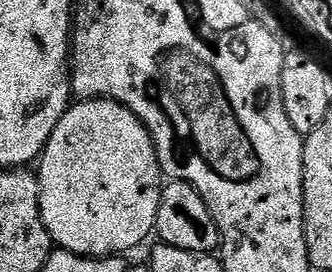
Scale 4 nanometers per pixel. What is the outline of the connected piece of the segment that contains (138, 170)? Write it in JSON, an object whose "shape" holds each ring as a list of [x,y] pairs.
{"shape":[[[88,98],[86,100],[76,101],[68,105],[67,111],[63,113],[58,124],[53,128],[53,132],[47,141],[47,147],[43,150],[41,157],[38,159],[37,177],[39,180],[39,207],[45,228],[49,232],[52,243],[58,249],[67,250],[70,254],[81,254],[84,256],[119,256],[124,252],[122,250],[131,250],[134,246],[139,246],[155,229],[155,217],[159,201],[163,195],[165,185],[165,175],[159,168],[157,152],[149,132],[141,124],[132,110],[122,106],[120,102],[114,102],[111,98]]]}

